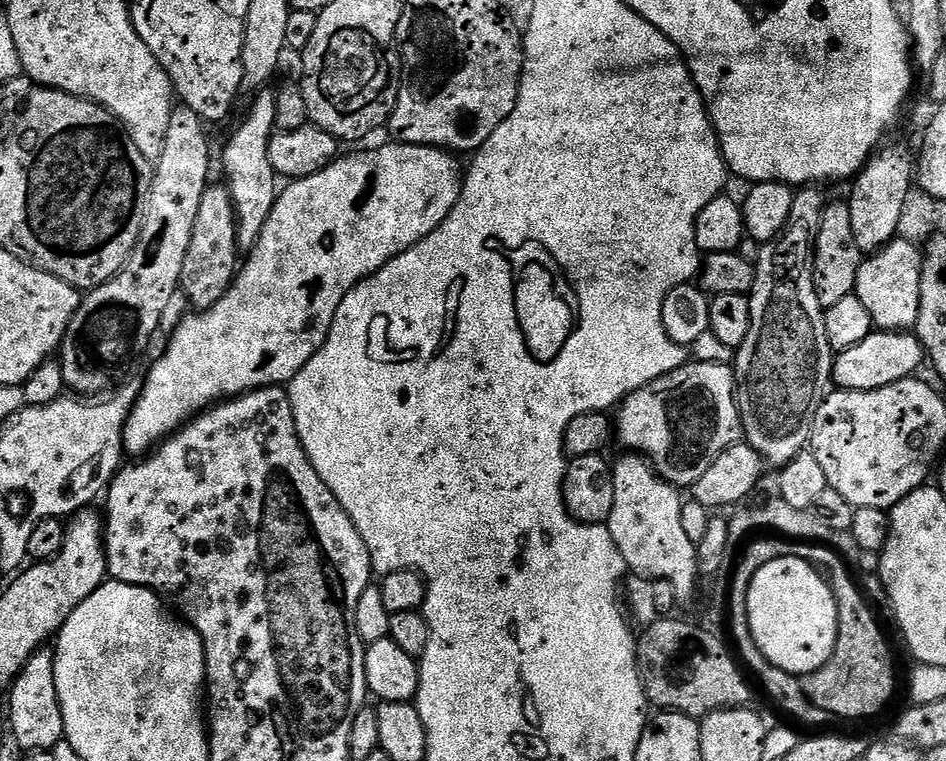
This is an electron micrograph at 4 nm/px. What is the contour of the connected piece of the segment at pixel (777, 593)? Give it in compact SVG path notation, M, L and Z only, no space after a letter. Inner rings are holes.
M799 555L766 562L754 574L748 591L748 621L756 649L794 677L811 676L832 657L838 634L836 599L827 579Z

